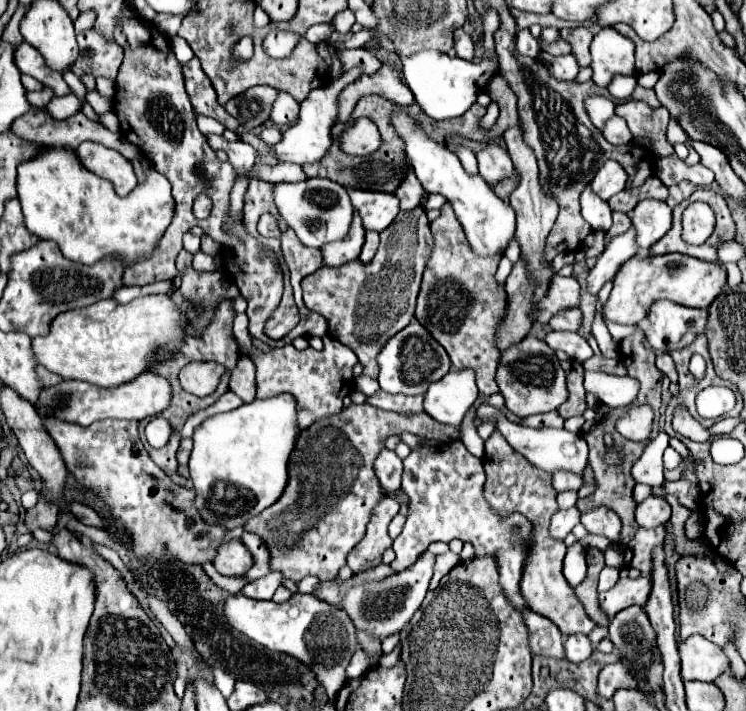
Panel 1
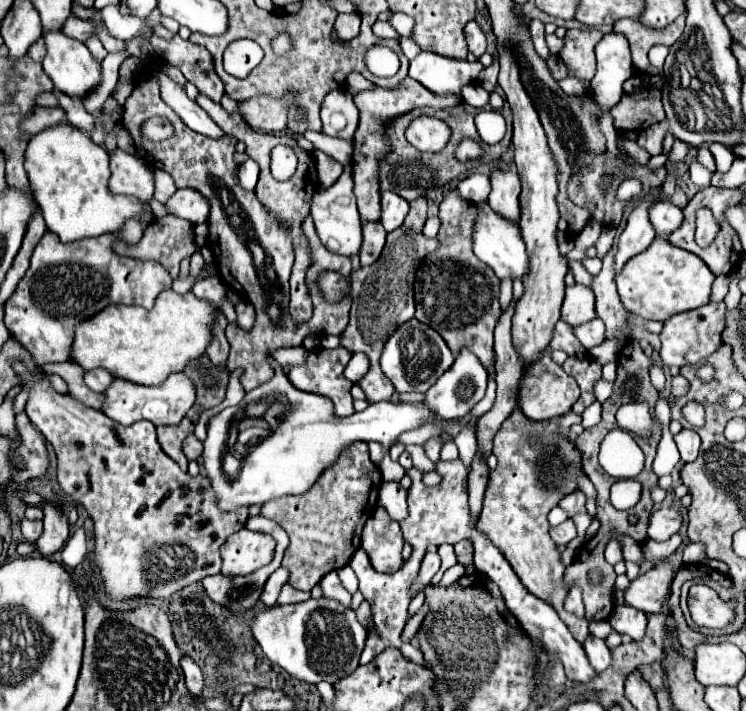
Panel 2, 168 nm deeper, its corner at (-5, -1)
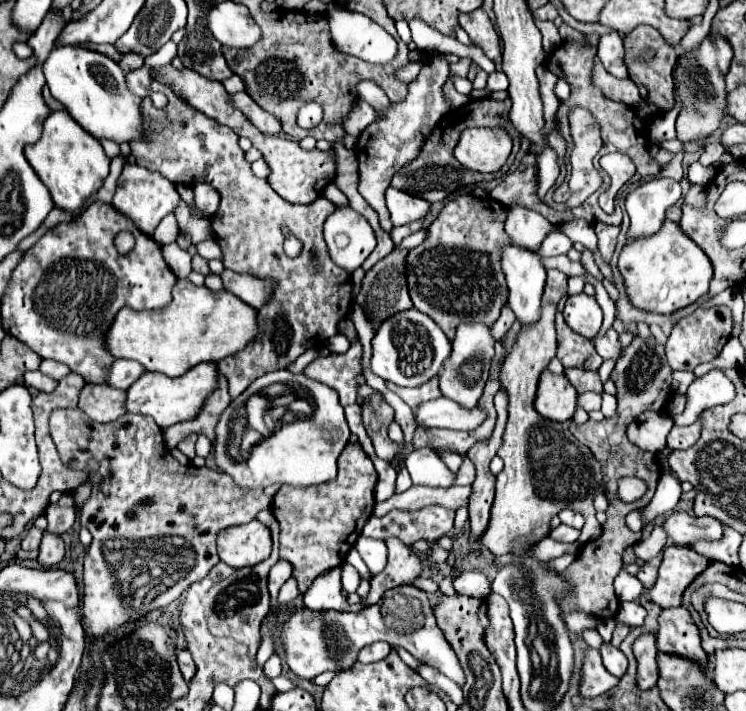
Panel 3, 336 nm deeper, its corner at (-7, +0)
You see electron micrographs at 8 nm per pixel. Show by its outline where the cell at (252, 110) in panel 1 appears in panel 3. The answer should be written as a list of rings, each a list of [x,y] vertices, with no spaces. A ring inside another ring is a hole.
[[[238,75],[228,77],[226,81],[222,81],[222,85],[224,85],[224,89],[226,89],[230,95],[245,90],[244,82],[240,79],[240,77],[238,77]]]

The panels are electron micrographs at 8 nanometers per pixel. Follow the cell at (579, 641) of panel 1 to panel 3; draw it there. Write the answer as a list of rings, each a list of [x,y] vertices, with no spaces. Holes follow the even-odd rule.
[[[604,643],[604,645],[600,647],[600,653],[602,653],[602,659],[604,659],[604,667],[606,667],[612,675],[622,677],[622,675],[626,673],[626,669],[628,669],[628,659],[626,659],[626,655],[624,655],[620,649],[612,647],[610,643]]]

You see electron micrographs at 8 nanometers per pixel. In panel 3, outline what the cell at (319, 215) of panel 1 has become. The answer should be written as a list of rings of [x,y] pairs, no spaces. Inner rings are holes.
[[[340,207],[326,219],[324,239],[332,261],[348,273],[358,269],[376,247],[370,223],[350,207]]]

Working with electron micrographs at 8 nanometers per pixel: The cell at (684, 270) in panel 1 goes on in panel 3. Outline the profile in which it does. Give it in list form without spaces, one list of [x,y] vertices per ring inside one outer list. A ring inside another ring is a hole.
[[[664,221],[662,229],[654,237],[640,237],[638,241],[626,241],[618,259],[620,273],[626,281],[626,291],[632,305],[654,313],[670,315],[708,293],[712,279],[712,265],[706,253],[680,231],[678,223]]]

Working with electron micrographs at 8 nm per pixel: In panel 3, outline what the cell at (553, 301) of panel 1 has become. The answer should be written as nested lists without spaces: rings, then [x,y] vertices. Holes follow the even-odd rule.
[[[586,293],[572,295],[566,299],[564,319],[574,333],[586,339],[594,339],[602,325],[602,309],[596,303],[596,299],[588,297]]]

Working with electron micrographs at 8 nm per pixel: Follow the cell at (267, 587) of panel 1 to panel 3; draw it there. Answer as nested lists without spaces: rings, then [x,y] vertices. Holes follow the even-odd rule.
[[[280,559],[280,561],[270,569],[270,575],[268,575],[268,589],[270,589],[272,603],[276,603],[280,587],[282,587],[284,581],[288,581],[290,577],[292,577],[292,565],[290,565],[288,561],[282,561],[282,559]]]

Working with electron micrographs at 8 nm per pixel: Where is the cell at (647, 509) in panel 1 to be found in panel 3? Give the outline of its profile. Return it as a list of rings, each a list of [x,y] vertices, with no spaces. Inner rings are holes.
[[[676,511],[664,517],[664,529],[668,539],[676,545],[694,545],[700,539],[718,541],[722,537],[722,523],[714,517],[690,517],[684,511]]]

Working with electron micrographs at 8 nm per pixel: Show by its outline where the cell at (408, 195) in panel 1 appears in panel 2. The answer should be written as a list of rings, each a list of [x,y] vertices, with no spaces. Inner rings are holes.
[[[420,196],[410,202],[410,212],[404,220],[404,226],[410,230],[422,230],[424,222],[426,222],[426,198]]]

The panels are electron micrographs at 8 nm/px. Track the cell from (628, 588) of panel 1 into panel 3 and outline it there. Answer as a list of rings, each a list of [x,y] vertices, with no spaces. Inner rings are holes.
[[[668,545],[658,569],[658,581],[650,589],[652,603],[662,609],[682,605],[682,593],[702,571],[706,571],[708,565],[710,561],[690,547]]]

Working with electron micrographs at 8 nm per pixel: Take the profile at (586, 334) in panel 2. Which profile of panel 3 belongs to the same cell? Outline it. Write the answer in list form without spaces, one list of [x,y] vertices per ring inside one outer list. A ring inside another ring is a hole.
[[[610,329],[600,339],[594,339],[594,347],[602,359],[614,359],[616,361],[622,355],[622,345],[620,345],[618,333],[614,329]]]

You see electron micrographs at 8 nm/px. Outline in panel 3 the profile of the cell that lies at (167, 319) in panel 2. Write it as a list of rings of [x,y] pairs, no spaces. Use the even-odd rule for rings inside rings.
[[[178,279],[178,283],[172,289],[172,301],[168,307],[154,309],[154,311],[134,311],[130,307],[124,307],[110,327],[106,335],[106,347],[116,359],[134,359],[142,363],[148,371],[158,371],[168,377],[184,375],[188,369],[202,361],[220,361],[228,355],[234,355],[242,351],[254,337],[258,335],[258,311],[232,295],[230,291],[210,291],[204,285],[194,285],[188,279]]]

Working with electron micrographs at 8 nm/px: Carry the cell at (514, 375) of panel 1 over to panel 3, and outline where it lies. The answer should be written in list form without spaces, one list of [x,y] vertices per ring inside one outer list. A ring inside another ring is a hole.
[[[546,369],[546,373],[540,375],[534,407],[542,417],[564,423],[574,415],[576,389],[564,375],[554,375]]]

